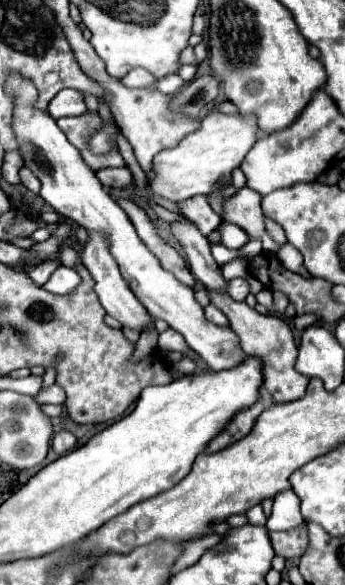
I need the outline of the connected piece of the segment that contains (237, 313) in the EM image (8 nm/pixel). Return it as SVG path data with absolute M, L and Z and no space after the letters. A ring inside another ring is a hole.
M210 292L210 302L228 316L230 328L238 334L244 354L260 356L264 360L264 388L272 394L274 402L294 402L302 398L308 386L308 378L294 368L298 348L288 324L274 314L260 314L246 302L232 300L226 292Z

